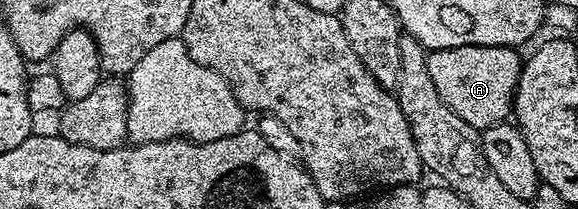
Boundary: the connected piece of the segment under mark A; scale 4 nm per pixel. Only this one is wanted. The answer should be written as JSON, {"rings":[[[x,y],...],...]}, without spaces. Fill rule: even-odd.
{"rings":[[[464,45],[452,49],[430,51],[426,57],[428,73],[432,77],[444,105],[468,121],[468,125],[485,129],[511,118],[516,85],[524,62],[523,56],[513,47],[485,47],[484,45]]]}

